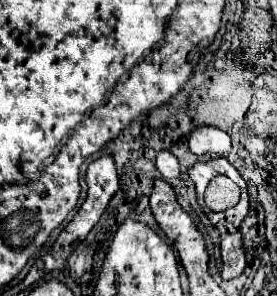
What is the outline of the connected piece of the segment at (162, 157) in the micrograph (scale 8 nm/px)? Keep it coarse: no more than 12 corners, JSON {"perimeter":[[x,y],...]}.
{"perimeter":[[159,150],[155,166],[171,186],[179,182],[179,162],[171,150]]}

